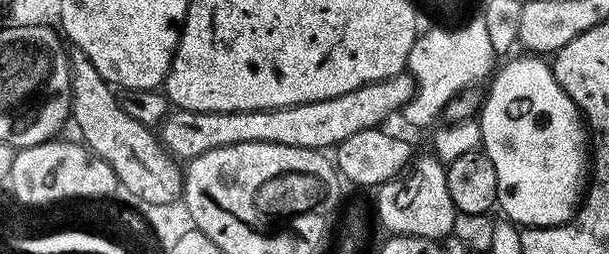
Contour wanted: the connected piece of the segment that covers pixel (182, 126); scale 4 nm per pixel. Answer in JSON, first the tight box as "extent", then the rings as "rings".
{"extent":[160,71,410,161],"rings":[[[403,71],[387,81],[374,82],[330,100],[291,105],[282,109],[236,113],[202,113],[178,109],[171,112],[161,124],[160,140],[172,155],[186,161],[204,151],[238,142],[276,142],[278,145],[324,151],[330,146],[333,148],[340,145],[344,139],[362,130],[381,126],[393,110],[395,112],[409,103],[410,98],[410,77]]]}

